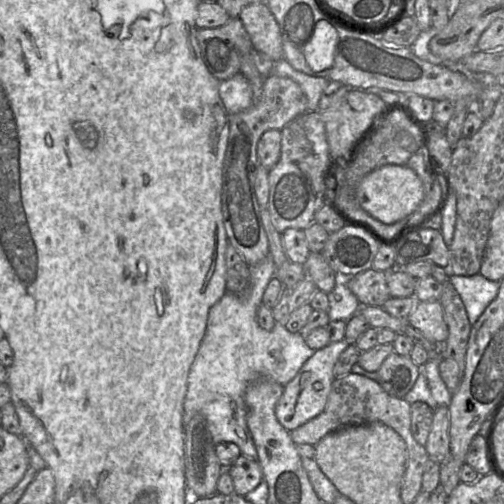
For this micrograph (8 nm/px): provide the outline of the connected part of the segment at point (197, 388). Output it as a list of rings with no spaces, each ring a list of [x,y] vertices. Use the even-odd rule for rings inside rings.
[[[270,252],[261,262],[249,265],[249,271],[249,296],[225,293],[209,310],[206,332],[189,370],[183,410],[184,428],[194,415],[202,415],[215,444],[235,443],[242,455],[257,461],[246,422],[245,390],[258,379],[273,380],[284,387],[316,350],[306,344],[299,332],[291,333],[281,323],[275,322],[272,330],[265,330],[258,324],[257,311],[264,291],[277,271]]]

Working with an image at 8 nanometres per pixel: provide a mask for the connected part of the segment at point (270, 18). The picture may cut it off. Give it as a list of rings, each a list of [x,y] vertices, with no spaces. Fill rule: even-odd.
[[[253,3],[245,6],[238,18],[241,20],[256,51],[267,55],[272,61],[284,59],[280,28],[266,3]]]

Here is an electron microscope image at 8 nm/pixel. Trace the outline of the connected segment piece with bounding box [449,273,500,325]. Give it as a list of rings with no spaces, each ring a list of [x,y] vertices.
[[[479,273],[471,276],[452,274],[449,281],[458,292],[471,325],[496,298],[500,288],[500,281],[490,281]]]

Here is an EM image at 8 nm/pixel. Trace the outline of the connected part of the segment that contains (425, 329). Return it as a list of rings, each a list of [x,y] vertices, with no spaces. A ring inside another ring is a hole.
[[[439,300],[418,301],[407,322],[436,343],[444,343],[449,334]]]

